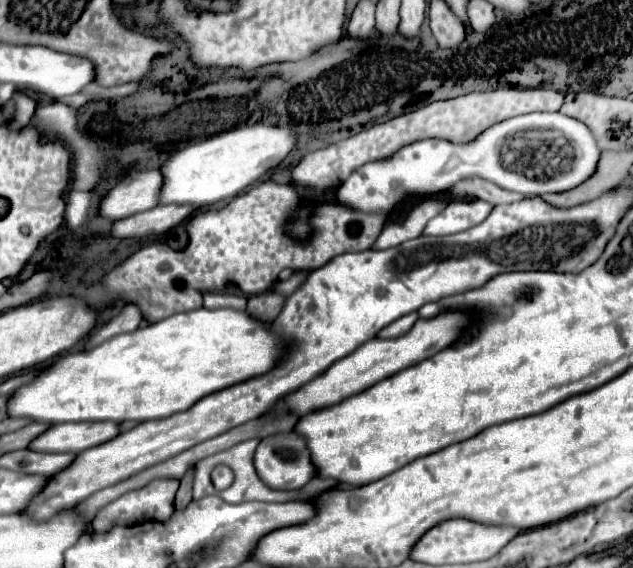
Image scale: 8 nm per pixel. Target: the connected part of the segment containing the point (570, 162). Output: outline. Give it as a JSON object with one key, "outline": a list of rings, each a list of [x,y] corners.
{"outline":[[[535,112],[535,114],[523,114],[509,120],[503,120],[491,128],[487,128],[481,136],[477,136],[469,144],[451,144],[447,140],[419,140],[415,144],[403,146],[395,156],[379,162],[369,162],[355,170],[347,182],[341,184],[337,190],[337,202],[339,204],[353,204],[353,208],[359,208],[359,212],[383,212],[389,216],[403,200],[415,198],[415,196],[435,196],[443,192],[445,188],[451,188],[455,182],[479,176],[503,190],[519,192],[525,196],[543,196],[551,192],[567,192],[587,176],[595,174],[597,162],[599,162],[601,150],[595,142],[595,136],[591,130],[569,116],[563,116],[561,112]]]}

